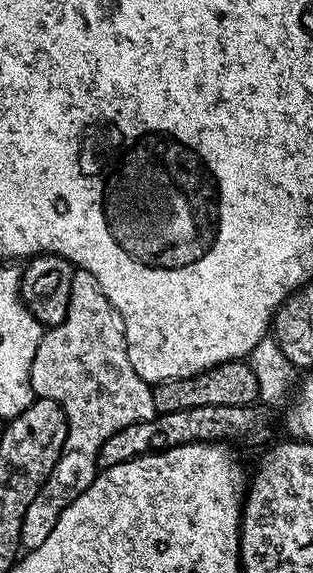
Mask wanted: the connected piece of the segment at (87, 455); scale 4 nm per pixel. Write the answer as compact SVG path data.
M77 269L71 277L71 305L67 317L59 325L48 328L39 341L39 349L35 349L35 361L31 361L31 377L33 394L38 399L55 401L63 409L65 420L69 426L65 450L61 452L55 469L49 479L39 489L35 501L27 505L27 513L23 513L23 529L21 530L21 545L25 551L34 551L47 541L51 529L55 529L55 521L63 517L63 509L75 501L93 484L99 466L97 455L100 447L112 434L119 433L125 426L136 422L146 422L158 414L153 400L153 387L144 383L139 373L131 365L127 357L127 341L123 317L107 301L103 289L99 289L99 281L91 277L91 273Z

